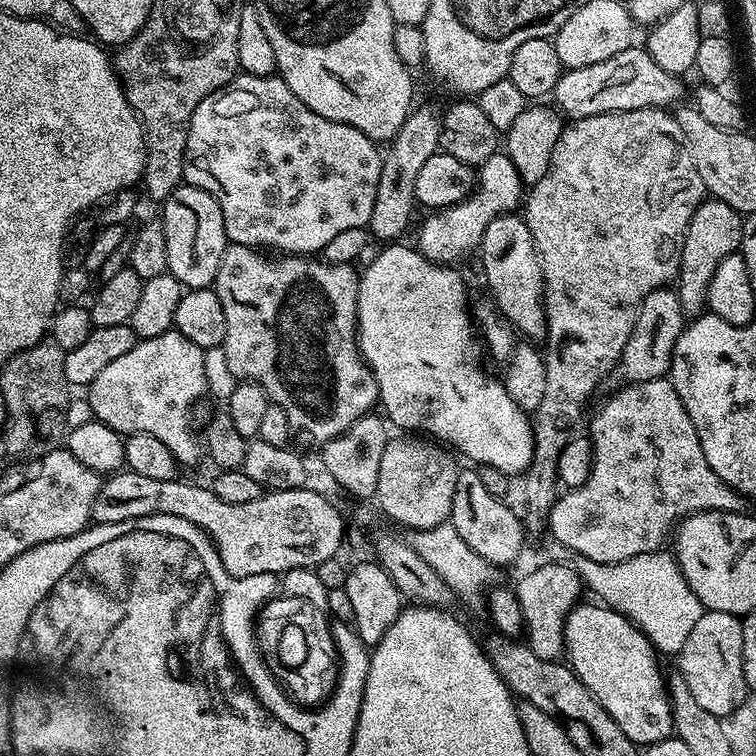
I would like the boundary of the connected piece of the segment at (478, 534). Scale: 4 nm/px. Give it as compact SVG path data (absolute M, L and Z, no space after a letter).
M460 470L454 487L453 508L450 521L475 554L481 555L493 566L510 566L517 558L519 551L526 543L526 529L521 517L516 516L504 505L499 496L489 494L486 485L482 483L479 471Z

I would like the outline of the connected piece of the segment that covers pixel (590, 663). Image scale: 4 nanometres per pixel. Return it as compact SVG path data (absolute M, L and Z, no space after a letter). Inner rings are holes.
M580 602L572 608L565 619L564 656L572 672L585 684L586 689L610 714L619 729L637 746L656 744L659 740L669 739L673 735L672 703L668 700L665 681L660 680L660 664L656 661L658 652L644 633L622 613L601 606L599 603Z

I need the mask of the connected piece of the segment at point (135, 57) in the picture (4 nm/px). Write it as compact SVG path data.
M152 6L142 30L129 44L123 45L117 51L120 52L117 56L114 56L114 67L124 86L124 97L127 98L129 106L136 111L136 117L140 119L146 137L142 188L145 188L149 198L156 202L162 202L175 188L179 188L184 183L186 138L190 130L190 118L194 118L194 110L198 110L198 102L202 102L202 98L214 94L219 88L227 88L233 83L240 66L238 42L232 42L232 40L226 40L224 46L218 46L222 48L222 54L218 54L218 50L212 50L214 54L208 54L208 70L202 70L200 62L192 62L192 68L188 68L188 64L180 64L184 62L184 56L174 52L168 54L166 50L164 38L168 36L168 26L164 26L164 18L166 18L166 6Z

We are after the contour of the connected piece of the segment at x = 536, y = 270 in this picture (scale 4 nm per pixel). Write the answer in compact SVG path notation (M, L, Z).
M509 214L494 218L480 239L478 257L480 268L484 271L484 280L492 291L491 303L499 310L503 319L512 325L521 337L528 340L548 339L548 323L544 309L545 265L540 265L540 256L536 253L537 241L533 229L520 214Z

